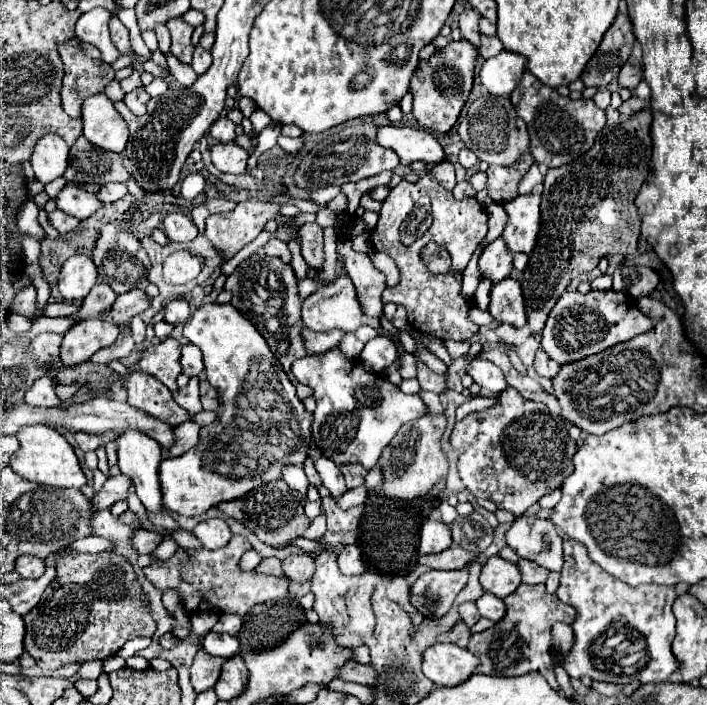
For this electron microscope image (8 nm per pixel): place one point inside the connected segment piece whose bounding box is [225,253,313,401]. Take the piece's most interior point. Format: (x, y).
(264, 288)

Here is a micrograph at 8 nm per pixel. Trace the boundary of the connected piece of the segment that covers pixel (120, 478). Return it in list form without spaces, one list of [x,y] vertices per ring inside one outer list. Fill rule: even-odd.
[[[117,475],[117,477],[109,477],[103,487],[99,491],[95,491],[95,495],[89,499],[89,513],[91,517],[95,517],[99,511],[111,507],[115,501],[119,499],[127,499],[127,489],[129,489],[131,481],[127,479],[127,475]]]

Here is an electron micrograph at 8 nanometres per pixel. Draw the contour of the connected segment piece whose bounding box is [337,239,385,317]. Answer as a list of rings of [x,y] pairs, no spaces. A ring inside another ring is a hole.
[[[337,239],[337,247],[339,247],[339,255],[345,257],[345,267],[357,289],[361,311],[369,317],[381,317],[383,315],[381,293],[385,289],[383,273],[373,267],[369,253],[353,253],[349,239],[345,241]]]

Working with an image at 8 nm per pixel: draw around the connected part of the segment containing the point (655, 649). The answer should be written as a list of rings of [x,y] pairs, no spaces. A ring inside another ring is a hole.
[[[565,541],[563,543],[563,569],[561,569],[561,583],[557,589],[557,597],[577,609],[577,617],[573,621],[573,633],[575,643],[571,651],[565,655],[563,667],[569,673],[569,677],[591,677],[595,681],[607,681],[607,683],[631,683],[633,679],[641,683],[663,683],[669,681],[671,673],[677,671],[675,655],[671,655],[671,641],[675,637],[675,617],[671,611],[671,605],[677,597],[675,587],[663,587],[663,585],[637,585],[631,587],[627,583],[621,583],[621,579],[609,575],[603,571],[595,561],[587,557],[587,549],[581,543]],[[605,633],[623,637],[617,647],[605,645]]]

